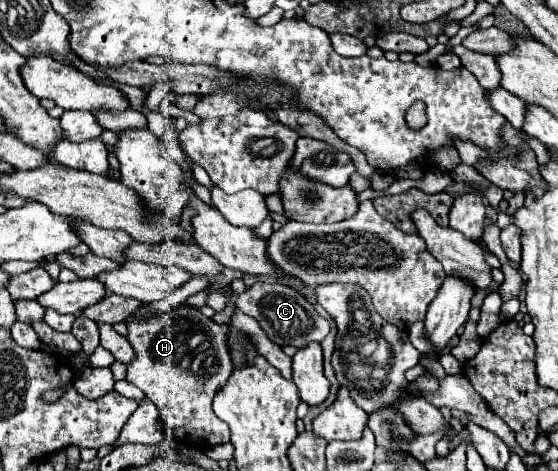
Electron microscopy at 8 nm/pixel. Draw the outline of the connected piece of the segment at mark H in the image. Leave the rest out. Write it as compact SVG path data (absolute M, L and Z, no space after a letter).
M142 304L136 310L136 316L130 316L126 322L128 334L126 340L134 348L134 360L128 364L126 380L138 386L160 410L160 416L168 428L168 432L176 438L176 442L184 446L198 446L198 448L212 448L216 444L230 442L228 426L214 414L212 398L216 392L226 384L228 376L232 374L232 356L228 352L228 326L214 322L212 318L204 316L200 308L188 308L188 304L176 306L172 312L162 316L148 316L148 308Z

